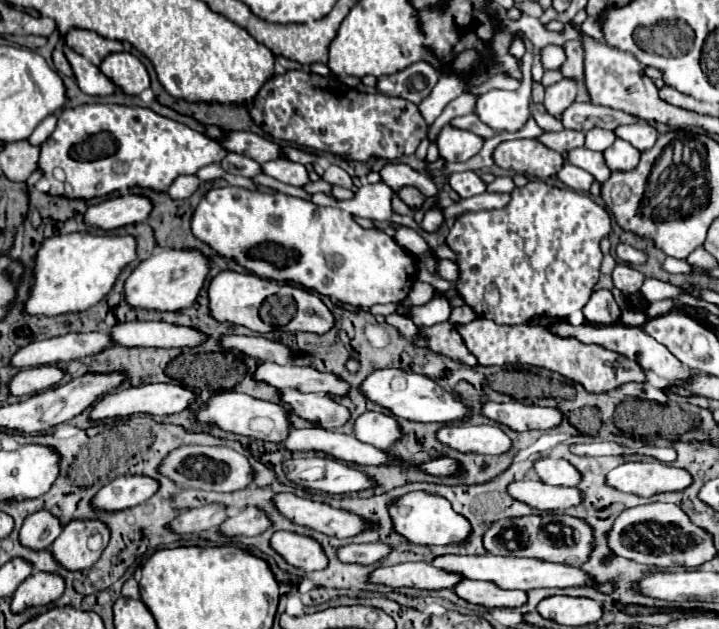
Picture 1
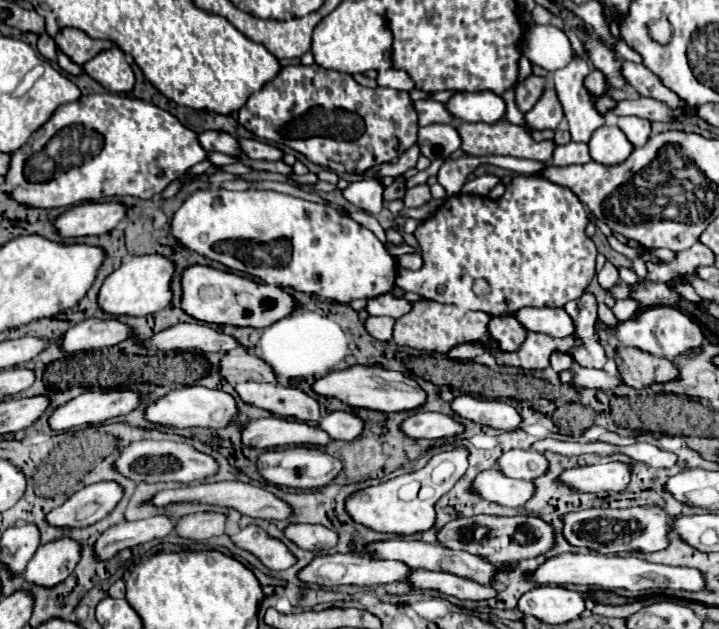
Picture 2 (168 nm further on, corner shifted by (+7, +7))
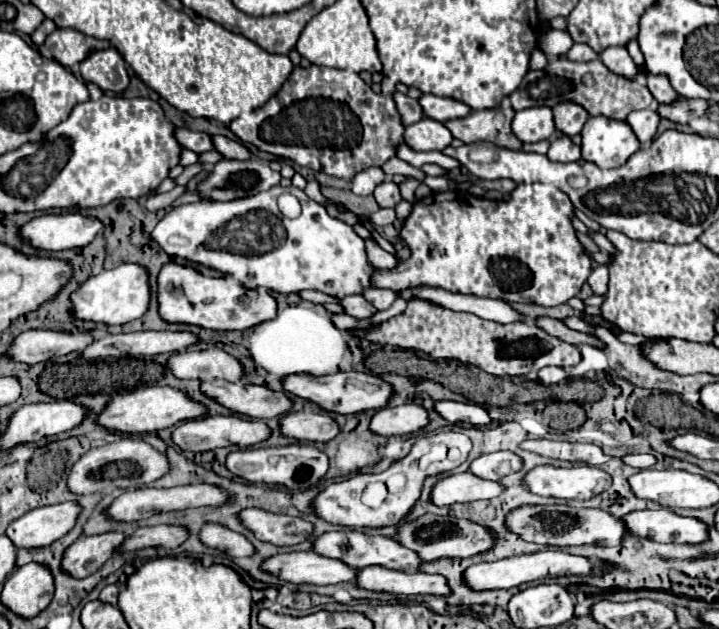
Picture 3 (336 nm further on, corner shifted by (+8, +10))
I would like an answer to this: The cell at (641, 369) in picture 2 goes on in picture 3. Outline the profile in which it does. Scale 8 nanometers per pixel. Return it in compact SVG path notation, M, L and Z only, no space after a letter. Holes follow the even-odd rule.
M537 317L537 319L531 319L533 325L545 329L545 333L561 339L561 341L567 341L567 343L587 343L587 345L597 345L601 347L603 343L599 339L595 339L593 335L585 335L585 333L577 333L577 331L571 331L567 329L559 319L549 319L549 317Z

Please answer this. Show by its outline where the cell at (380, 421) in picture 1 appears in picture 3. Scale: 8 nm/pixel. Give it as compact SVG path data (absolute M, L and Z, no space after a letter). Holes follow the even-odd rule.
M297 411L287 413L279 419L281 435L291 437L297 441L331 441L339 427L333 423L333 419L327 413L311 413L311 411Z

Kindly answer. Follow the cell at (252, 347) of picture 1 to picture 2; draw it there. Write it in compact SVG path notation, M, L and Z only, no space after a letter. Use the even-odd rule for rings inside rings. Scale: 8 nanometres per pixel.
M202 322L176 324L156 334L150 342L162 350L196 350L196 352L244 350L244 346L234 336L228 336Z

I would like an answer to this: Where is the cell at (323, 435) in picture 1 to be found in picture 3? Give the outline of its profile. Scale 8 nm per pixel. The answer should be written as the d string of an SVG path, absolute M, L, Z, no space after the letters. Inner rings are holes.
M217 415L217 417L201 417L201 419L191 419L191 421L185 421L181 425L177 425L171 433L171 439L175 443L177 449L181 451L193 451L193 453L203 453L203 451L213 451L213 449L219 449L219 447L229 447L229 445L235 445L235 447L249 447L249 445L255 445L263 439L269 437L269 427L263 423L263 421L255 421L255 419L241 419L241 417L235 417L235 415Z

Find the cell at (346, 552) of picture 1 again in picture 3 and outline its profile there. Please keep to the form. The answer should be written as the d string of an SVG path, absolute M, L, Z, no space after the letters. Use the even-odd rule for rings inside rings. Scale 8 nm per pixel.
M241 509L237 519L257 539L269 541L273 545L297 545L313 531L313 525L299 517L277 515L263 509Z

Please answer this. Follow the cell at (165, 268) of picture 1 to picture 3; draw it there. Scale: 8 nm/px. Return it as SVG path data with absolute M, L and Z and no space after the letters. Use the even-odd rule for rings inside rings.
M123 263L115 269L101 271L99 275L89 277L71 293L69 313L81 321L105 323L105 325L123 325L145 315L149 307L149 275L147 269L135 263Z

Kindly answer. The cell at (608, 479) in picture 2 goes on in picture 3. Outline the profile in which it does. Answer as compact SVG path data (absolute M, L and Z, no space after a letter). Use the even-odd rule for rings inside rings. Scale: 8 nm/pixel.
M539 465L525 473L523 483L535 495L587 501L593 495L609 489L611 477L591 465L573 465L569 469Z

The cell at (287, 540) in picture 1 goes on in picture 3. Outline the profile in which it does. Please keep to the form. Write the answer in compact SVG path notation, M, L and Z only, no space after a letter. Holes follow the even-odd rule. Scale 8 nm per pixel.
M207 523L199 531L199 541L209 549L219 549L229 557L249 557L253 553L253 545L241 535L223 525Z

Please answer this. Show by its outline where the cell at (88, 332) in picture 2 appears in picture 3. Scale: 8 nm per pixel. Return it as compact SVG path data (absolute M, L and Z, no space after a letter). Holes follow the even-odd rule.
M25 331L17 335L9 349L7 357L15 363L35 365L71 351L83 351L93 341L91 333L57 333L57 331Z

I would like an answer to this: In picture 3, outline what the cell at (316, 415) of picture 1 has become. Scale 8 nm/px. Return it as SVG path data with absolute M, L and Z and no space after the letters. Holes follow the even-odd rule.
M217 379L217 381L203 381L199 389L203 395L215 399L221 407L229 409L231 413L239 413L251 419L279 417L287 413L291 407L287 393L269 391L267 387L259 385L243 385Z

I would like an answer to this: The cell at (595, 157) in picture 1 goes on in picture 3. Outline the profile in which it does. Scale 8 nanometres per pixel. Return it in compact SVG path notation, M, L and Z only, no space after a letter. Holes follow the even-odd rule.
M557 137L551 139L551 147L547 151L547 157L551 161L561 161L561 163L571 163L571 161L579 161L581 159L581 149L579 145L575 145L569 137Z

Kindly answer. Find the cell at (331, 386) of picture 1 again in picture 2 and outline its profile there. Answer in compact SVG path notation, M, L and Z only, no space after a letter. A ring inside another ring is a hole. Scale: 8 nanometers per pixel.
M226 352L220 360L220 376L224 376L232 386L244 380L254 382L276 382L274 370L260 360L256 354L248 352Z

